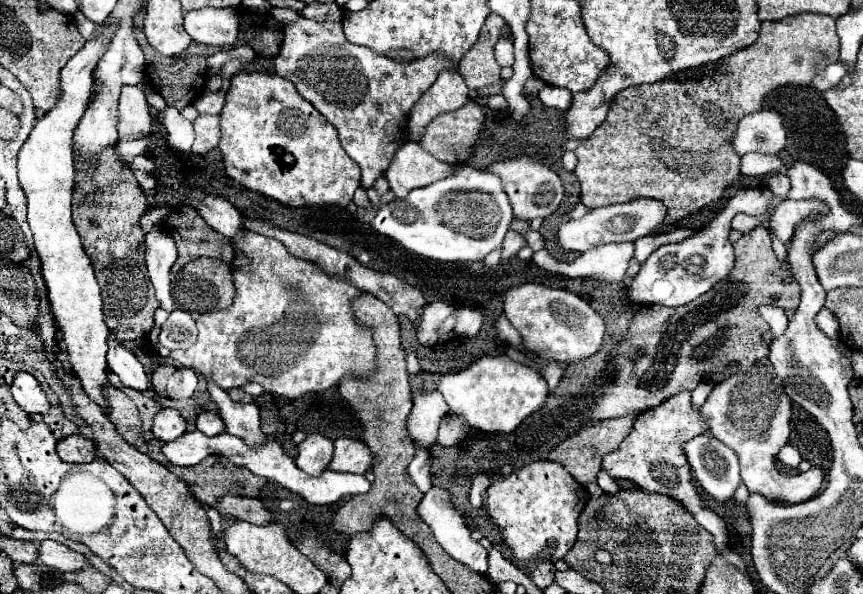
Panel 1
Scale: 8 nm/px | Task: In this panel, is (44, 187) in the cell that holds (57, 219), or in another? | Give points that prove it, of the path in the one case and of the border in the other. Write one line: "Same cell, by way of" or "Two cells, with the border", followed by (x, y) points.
Same cell, by way of (44, 205)

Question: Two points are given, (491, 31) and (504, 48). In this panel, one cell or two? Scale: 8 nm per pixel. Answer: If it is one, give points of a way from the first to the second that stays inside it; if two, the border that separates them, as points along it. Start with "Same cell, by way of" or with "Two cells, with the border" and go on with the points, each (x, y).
Two cells, with the border (502, 36), (499, 39), (499, 41), (497, 41), (497, 44), (494, 48), (495, 59), (502, 68)

